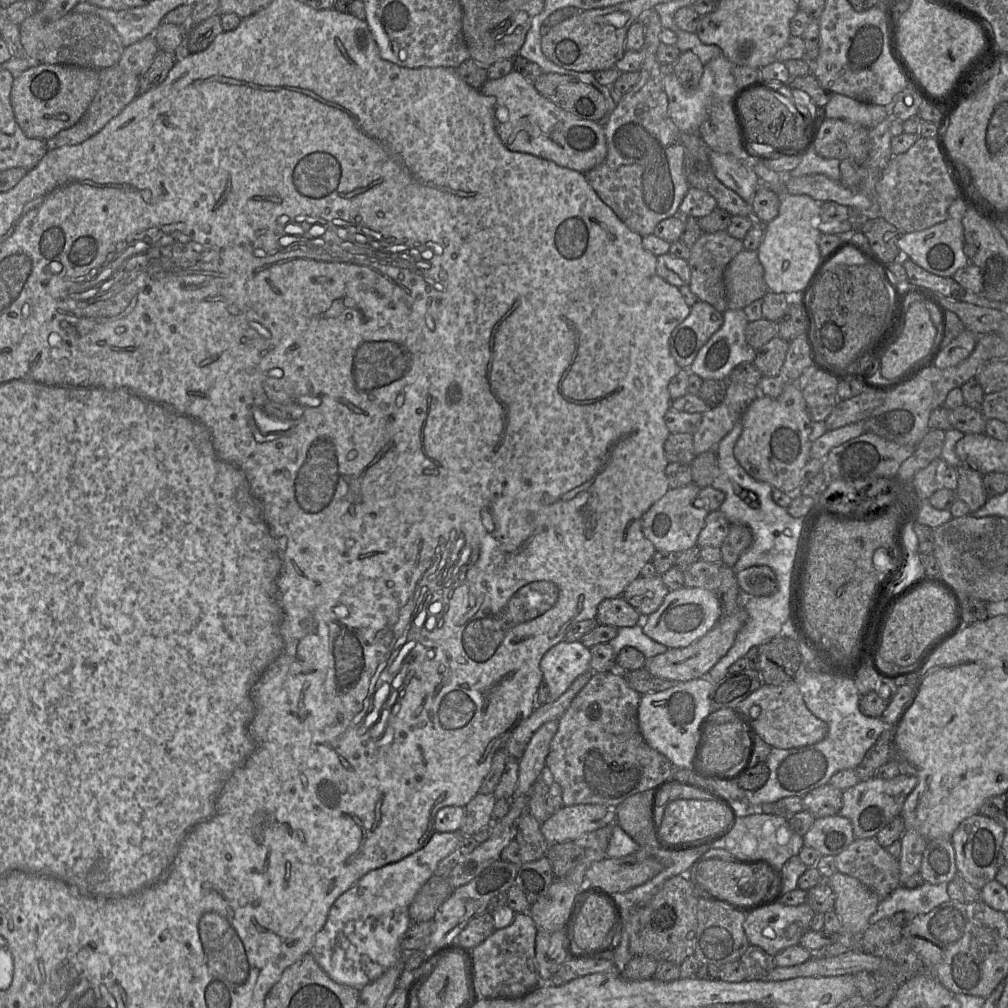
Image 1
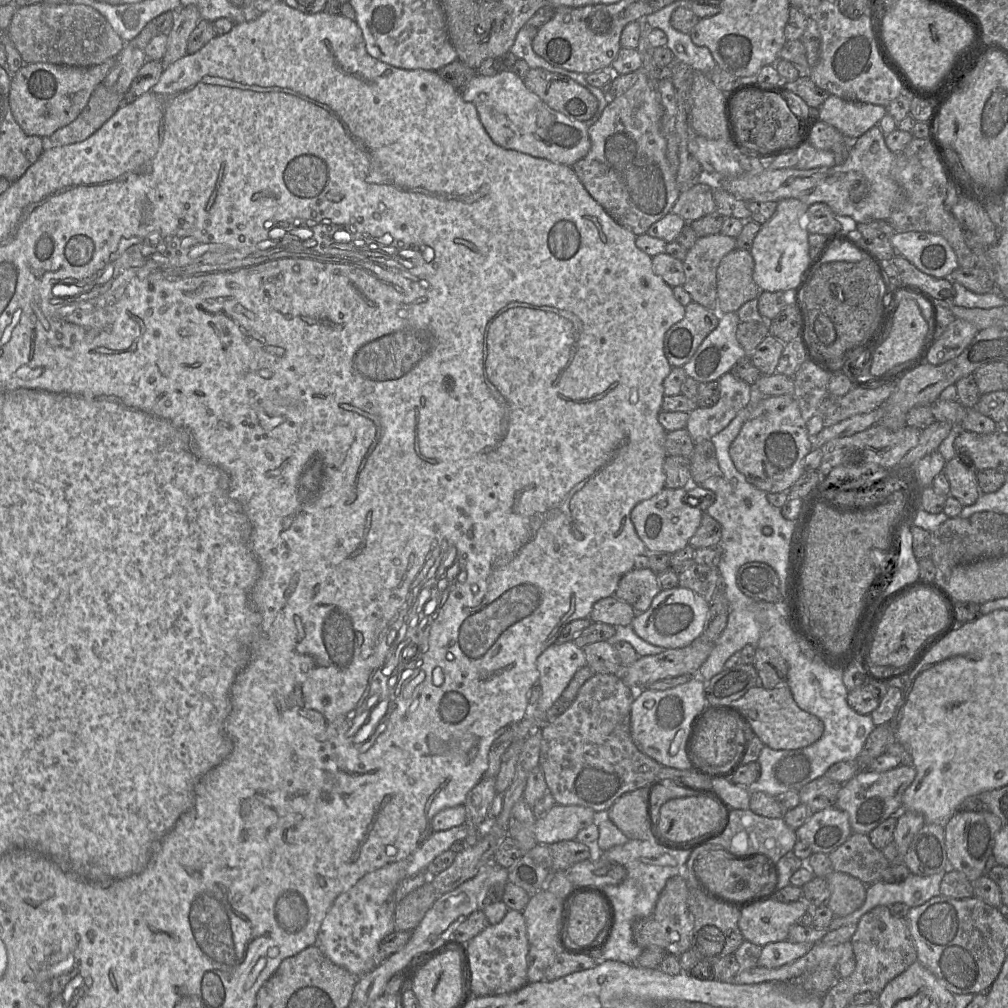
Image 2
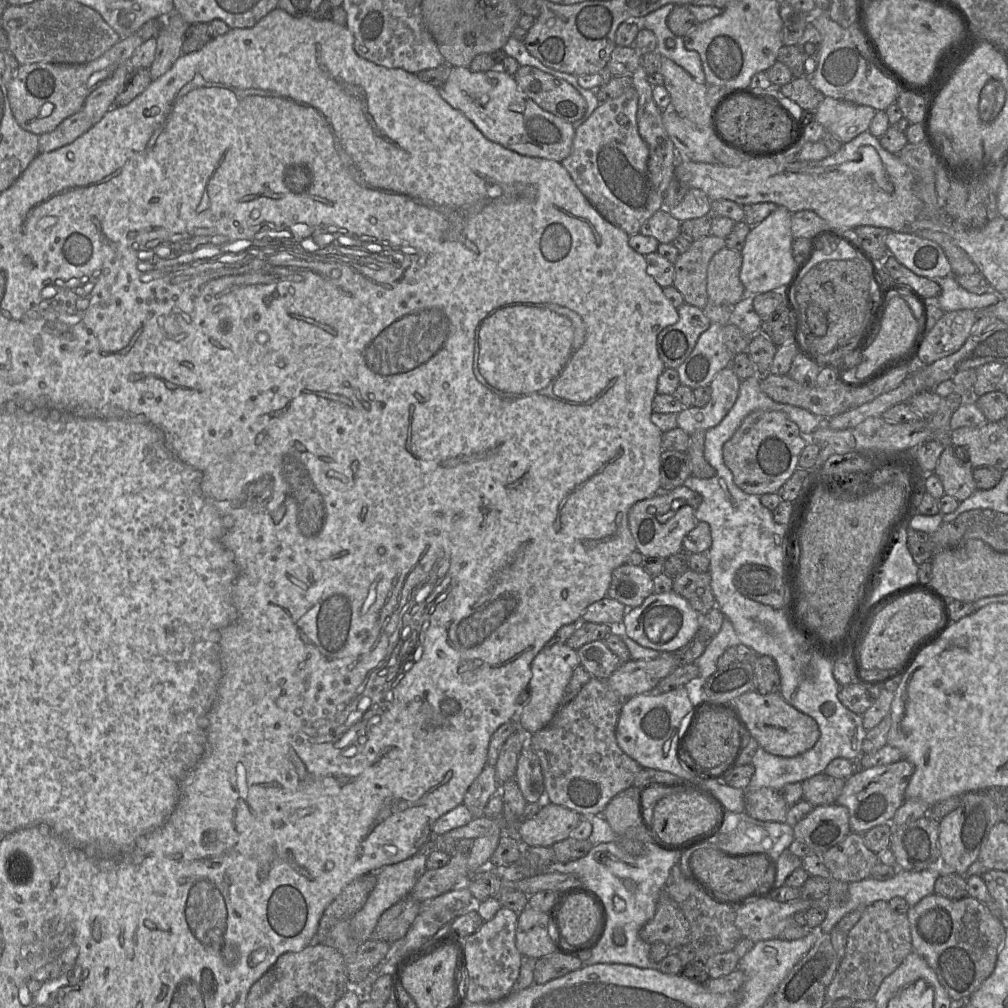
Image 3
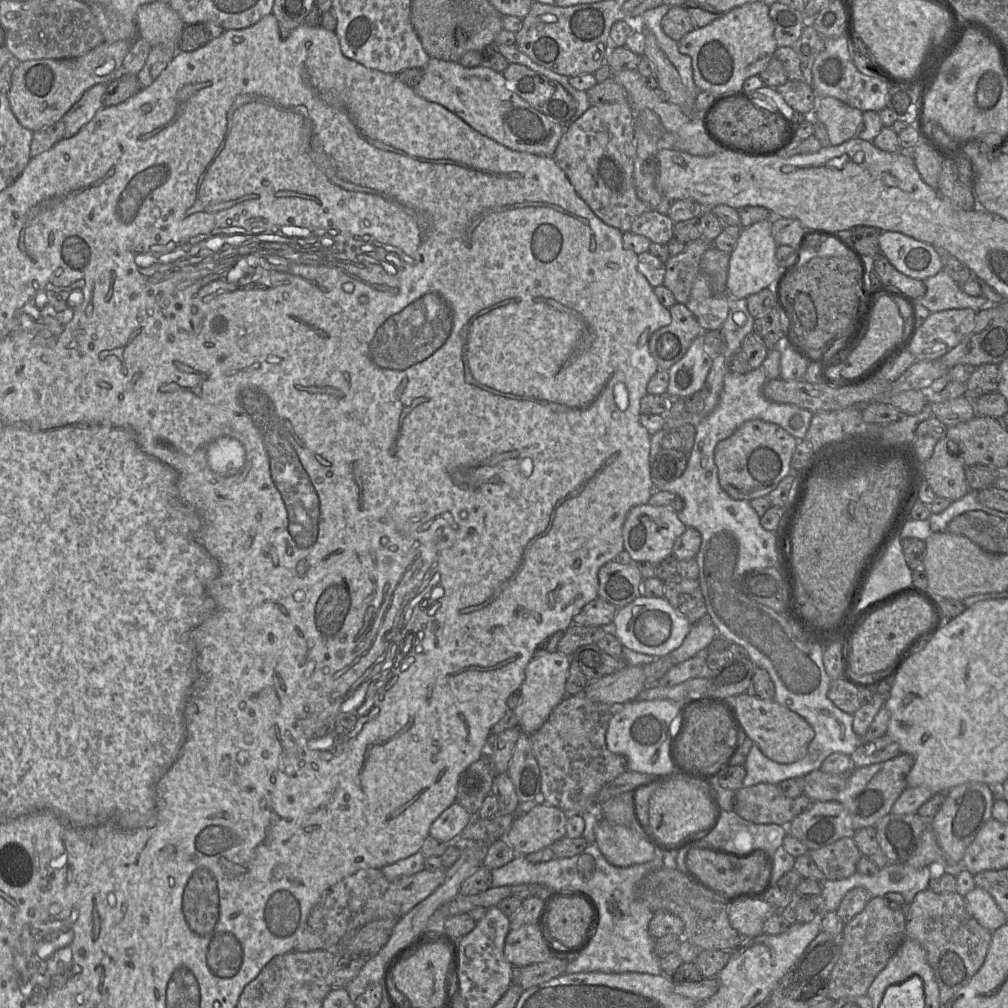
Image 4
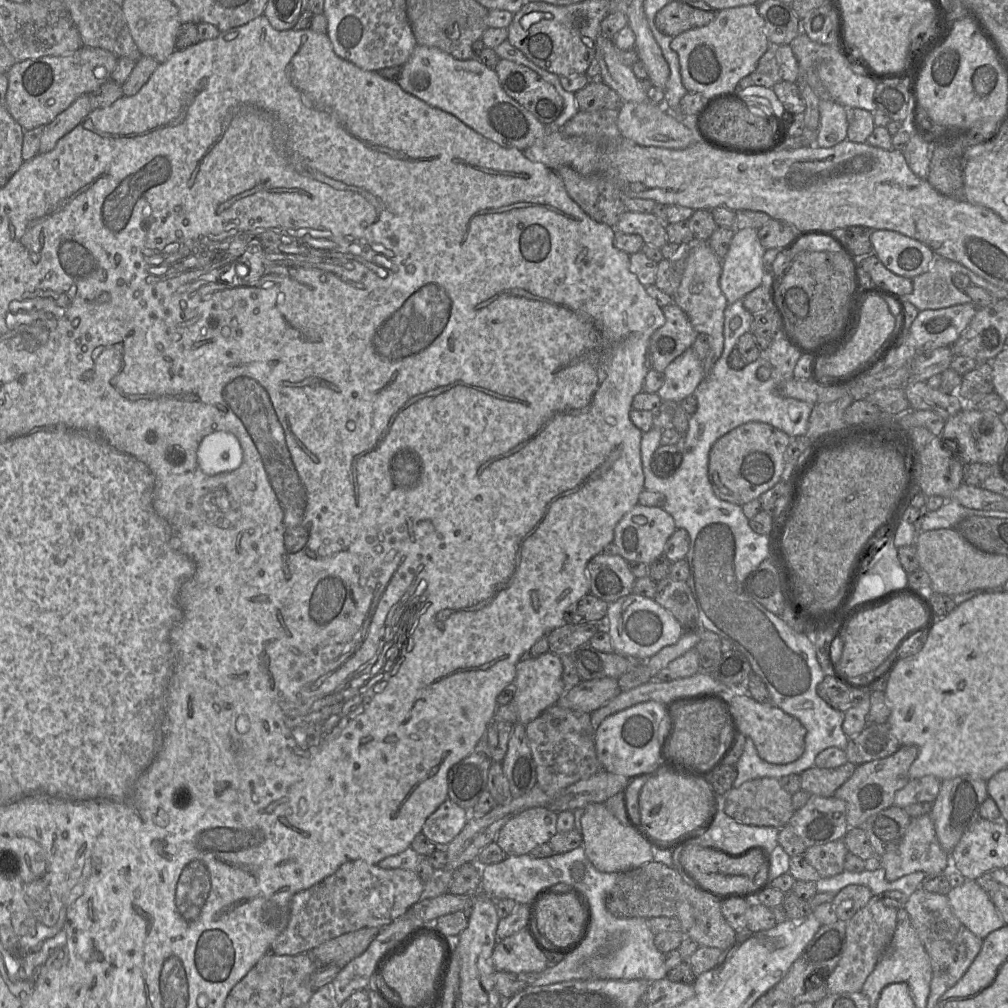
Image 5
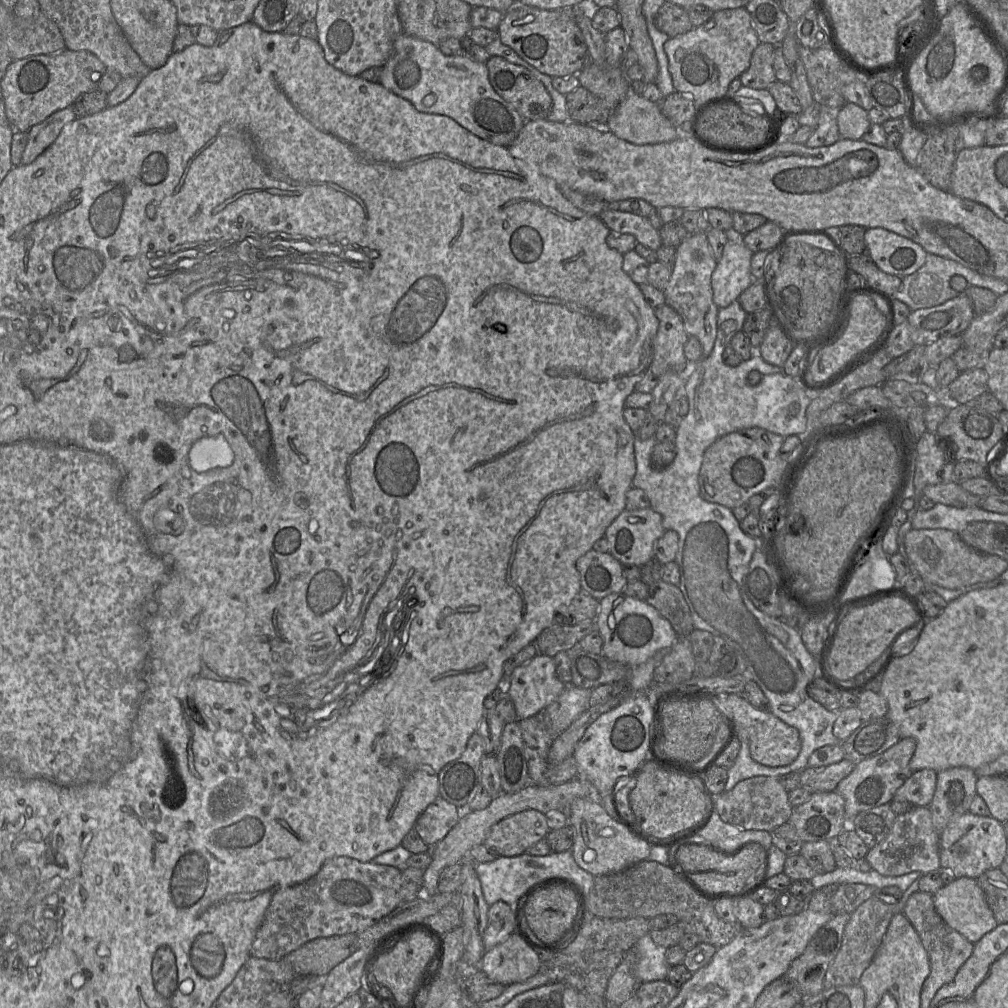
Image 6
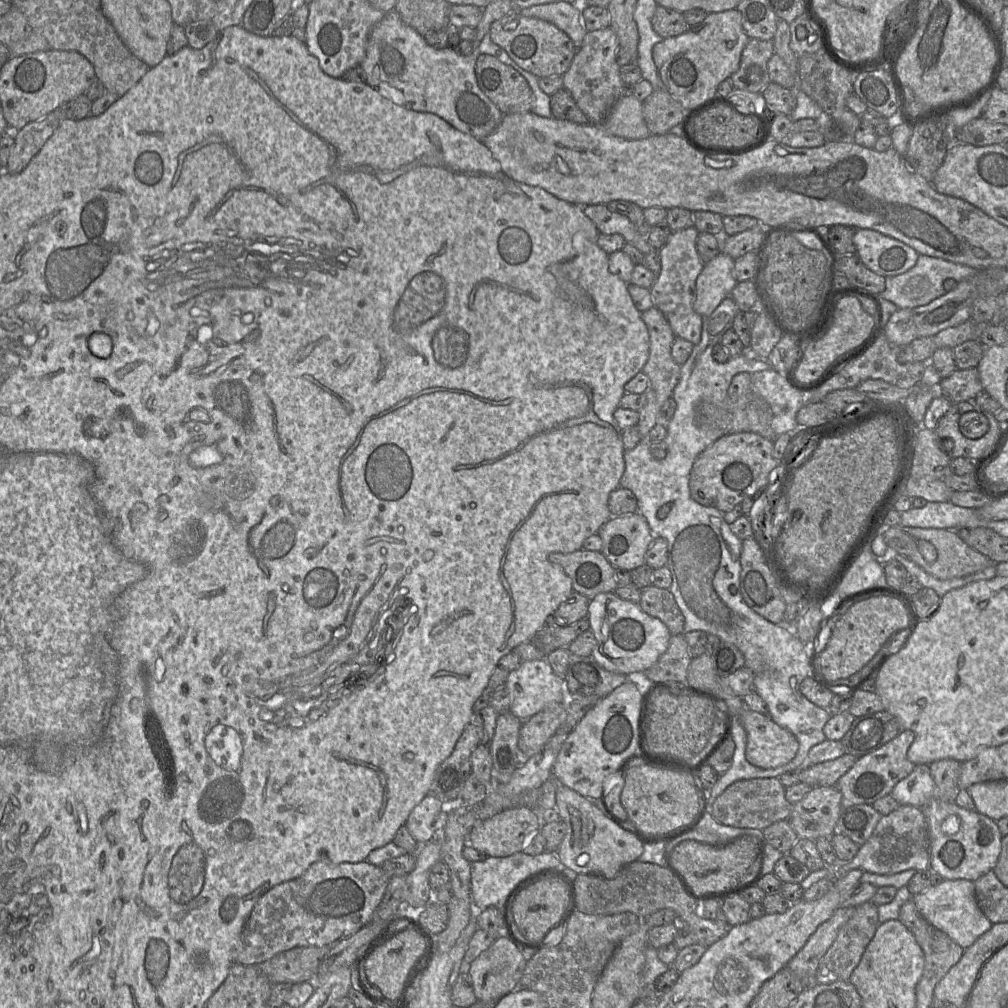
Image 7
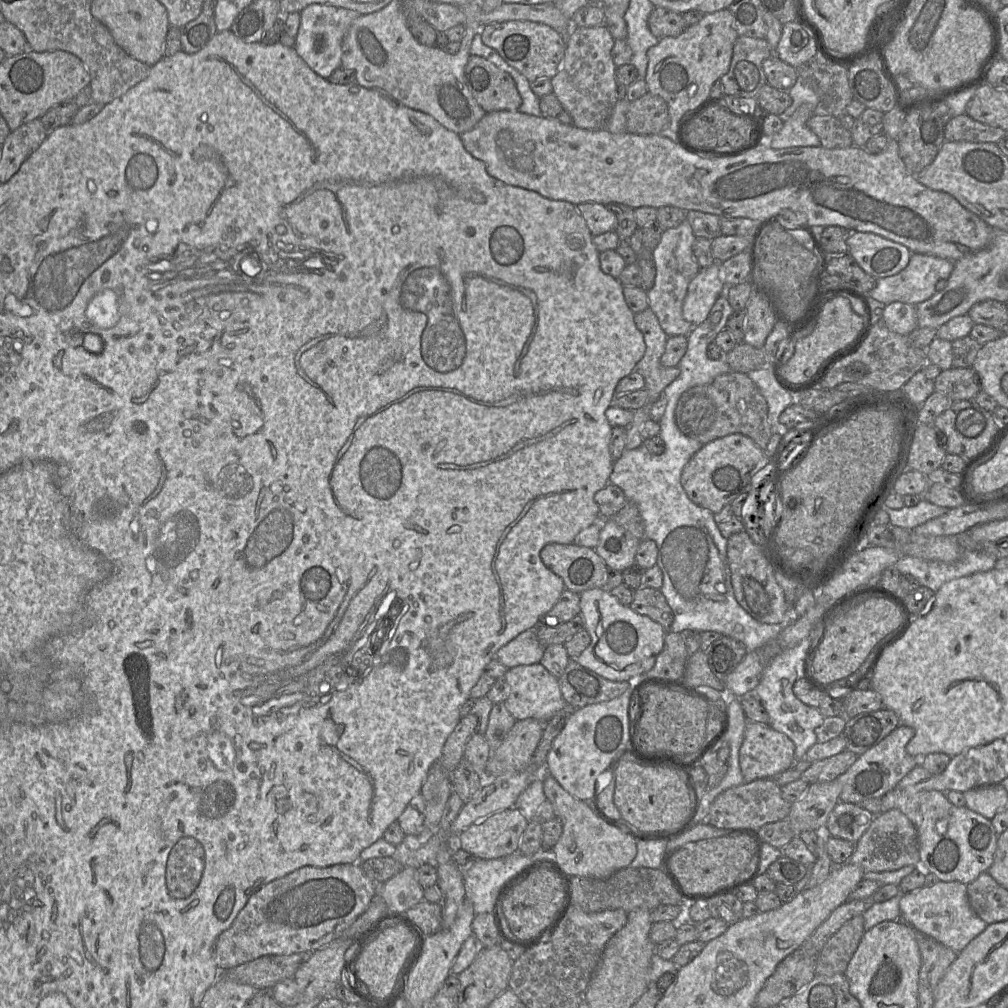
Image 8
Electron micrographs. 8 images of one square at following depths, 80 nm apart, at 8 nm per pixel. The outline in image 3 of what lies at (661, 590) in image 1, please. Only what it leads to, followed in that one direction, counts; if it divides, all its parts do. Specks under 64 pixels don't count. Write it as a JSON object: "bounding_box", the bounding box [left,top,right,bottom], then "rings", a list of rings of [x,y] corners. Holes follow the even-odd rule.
{"bounding_box":[606,564,653,608],"rings":[[[623,564],[613,571],[606,597],[635,608],[653,594],[653,587],[653,578],[641,566]]]}

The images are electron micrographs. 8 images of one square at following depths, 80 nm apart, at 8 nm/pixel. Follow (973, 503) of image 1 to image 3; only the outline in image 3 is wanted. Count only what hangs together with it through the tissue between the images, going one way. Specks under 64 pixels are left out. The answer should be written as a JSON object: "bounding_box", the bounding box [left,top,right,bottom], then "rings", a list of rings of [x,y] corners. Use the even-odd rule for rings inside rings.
{"bounding_box":[933,445,977,502],"rings":[[[953,445],[944,447],[933,473],[941,480],[945,495],[962,502],[970,497],[977,487],[972,466],[955,454],[954,449]]]}

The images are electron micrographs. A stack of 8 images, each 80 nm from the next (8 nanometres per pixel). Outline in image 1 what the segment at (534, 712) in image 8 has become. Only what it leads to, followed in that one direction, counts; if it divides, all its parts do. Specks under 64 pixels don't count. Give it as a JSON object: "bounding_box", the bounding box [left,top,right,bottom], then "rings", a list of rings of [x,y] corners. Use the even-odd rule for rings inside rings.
{"bounding_box":[540,641,591,701],"rings":[[[561,641],[550,648],[542,657],[540,669],[543,673],[543,682],[548,686],[549,701],[561,696],[580,675],[590,671],[591,652],[581,642]]]}

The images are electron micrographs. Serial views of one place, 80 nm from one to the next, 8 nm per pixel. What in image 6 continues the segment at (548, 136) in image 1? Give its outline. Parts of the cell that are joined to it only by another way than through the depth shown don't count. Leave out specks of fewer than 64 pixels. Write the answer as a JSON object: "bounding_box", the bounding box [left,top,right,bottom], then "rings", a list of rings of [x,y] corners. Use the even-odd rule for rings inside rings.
{"bounding_box":[379,33,527,147],"rings":[[[405,33],[394,41],[393,51],[382,66],[379,84],[409,101],[419,112],[448,116],[496,145],[508,147],[527,122],[494,90],[485,63],[464,55],[444,55],[436,45]]]}

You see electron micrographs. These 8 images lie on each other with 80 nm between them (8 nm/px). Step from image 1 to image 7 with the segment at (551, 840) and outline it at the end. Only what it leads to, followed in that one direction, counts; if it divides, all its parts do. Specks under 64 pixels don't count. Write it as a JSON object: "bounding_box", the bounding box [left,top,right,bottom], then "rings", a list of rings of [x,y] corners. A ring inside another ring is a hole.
{"bounding_box":[468,807,540,857],"rings":[[[512,807],[483,820],[477,820],[468,833],[468,845],[488,857],[506,857],[522,851],[533,834],[540,830],[537,815],[528,807]]]}

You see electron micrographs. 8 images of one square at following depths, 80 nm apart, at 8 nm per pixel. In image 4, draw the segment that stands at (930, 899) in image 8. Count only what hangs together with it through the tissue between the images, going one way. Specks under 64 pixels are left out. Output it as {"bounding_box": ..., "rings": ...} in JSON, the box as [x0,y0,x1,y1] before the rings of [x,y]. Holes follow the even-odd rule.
{"bounding_box":[964,886,1007,932],"rings":[[[976,886],[964,896],[964,900],[969,913],[989,931],[993,932],[1007,923],[993,897],[983,889]]]}

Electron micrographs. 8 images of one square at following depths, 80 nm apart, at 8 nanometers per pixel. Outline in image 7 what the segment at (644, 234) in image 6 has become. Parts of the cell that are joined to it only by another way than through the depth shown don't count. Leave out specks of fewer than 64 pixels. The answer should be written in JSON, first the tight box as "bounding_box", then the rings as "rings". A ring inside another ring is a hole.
{"bounding_box":[582,204,652,255],"rings":[[[591,204],[582,209],[594,222],[600,234],[621,234],[626,242],[634,245],[644,255],[652,251],[647,235],[641,235],[637,226],[626,216],[611,211],[606,204]]]}

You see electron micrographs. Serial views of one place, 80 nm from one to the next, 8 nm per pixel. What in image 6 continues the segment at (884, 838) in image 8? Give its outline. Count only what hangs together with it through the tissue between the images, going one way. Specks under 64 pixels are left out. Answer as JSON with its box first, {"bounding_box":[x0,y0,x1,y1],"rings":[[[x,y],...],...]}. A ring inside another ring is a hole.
{"bounding_box":[865,807,939,876],"rings":[[[912,807],[908,812],[898,815],[887,837],[869,849],[865,860],[872,870],[883,876],[902,876],[911,872],[926,874],[939,872],[939,835],[932,821],[929,807]]]}

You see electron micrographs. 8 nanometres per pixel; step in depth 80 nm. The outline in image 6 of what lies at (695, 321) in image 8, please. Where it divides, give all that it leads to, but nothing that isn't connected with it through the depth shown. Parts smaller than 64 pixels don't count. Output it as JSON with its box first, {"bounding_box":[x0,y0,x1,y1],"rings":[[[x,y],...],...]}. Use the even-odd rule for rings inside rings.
{"bounding_box":[711,233,753,308],"rings":[[[729,233],[721,258],[711,277],[713,301],[724,308],[737,300],[753,282],[751,258],[753,252],[745,245],[743,235]]]}

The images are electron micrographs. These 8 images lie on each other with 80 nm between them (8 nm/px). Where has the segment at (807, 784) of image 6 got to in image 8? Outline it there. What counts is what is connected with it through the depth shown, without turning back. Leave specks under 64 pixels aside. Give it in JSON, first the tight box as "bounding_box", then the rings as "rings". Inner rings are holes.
{"bounding_box":[800,750,858,784],"rings":[[[844,750],[829,758],[812,762],[800,778],[809,784],[836,780],[855,763],[858,757],[855,753]]]}

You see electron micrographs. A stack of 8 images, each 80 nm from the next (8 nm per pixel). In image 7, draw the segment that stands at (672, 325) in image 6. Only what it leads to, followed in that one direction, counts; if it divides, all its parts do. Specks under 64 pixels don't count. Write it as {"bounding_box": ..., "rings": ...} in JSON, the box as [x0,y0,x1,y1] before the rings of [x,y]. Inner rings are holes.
{"bounding_box":[641,307,680,404],"rings":[[[652,307],[641,313],[641,318],[644,321],[650,339],[649,357],[642,368],[650,380],[650,389],[655,393],[659,404],[663,404],[665,400],[671,397],[672,391],[678,383],[680,377],[680,366],[671,356],[671,346],[675,339],[675,335],[664,314],[656,307]]]}

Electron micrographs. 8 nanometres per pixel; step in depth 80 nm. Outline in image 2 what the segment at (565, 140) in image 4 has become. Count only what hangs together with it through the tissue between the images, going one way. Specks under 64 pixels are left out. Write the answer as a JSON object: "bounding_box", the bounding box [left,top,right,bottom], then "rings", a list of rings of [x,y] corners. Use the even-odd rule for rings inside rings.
{"bounding_box":[572,67,680,236],"rings":[[[641,67],[635,72],[635,83],[621,96],[605,107],[599,119],[589,126],[590,150],[585,157],[572,165],[572,170],[591,195],[619,225],[636,236],[647,232],[656,221],[671,212],[680,196],[676,174],[666,157],[667,142],[661,131],[664,108],[658,91],[658,80],[651,79]]]}

